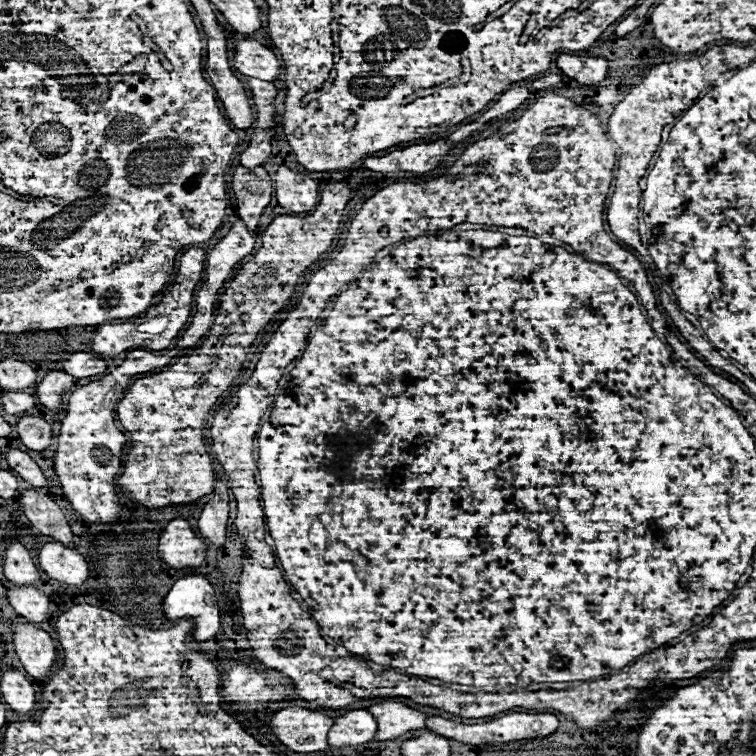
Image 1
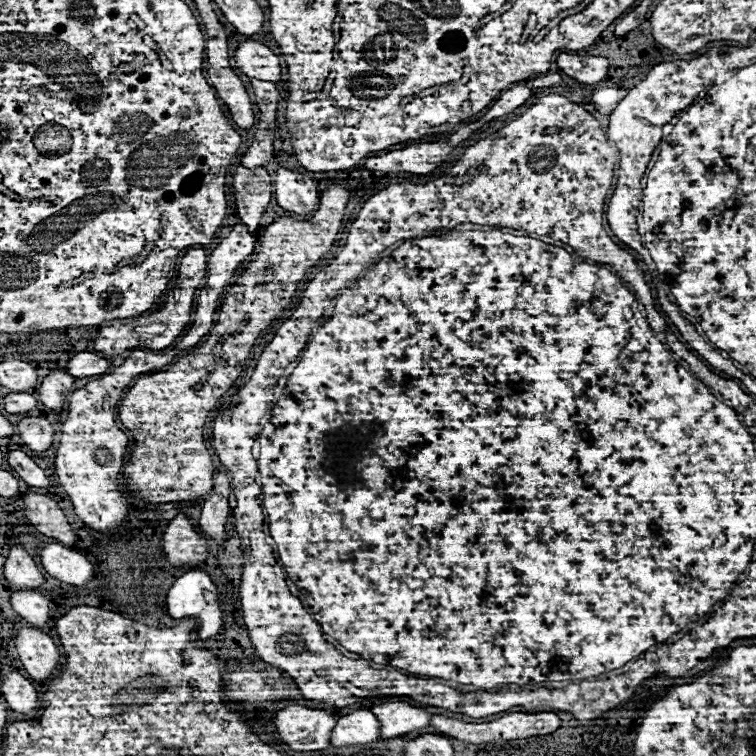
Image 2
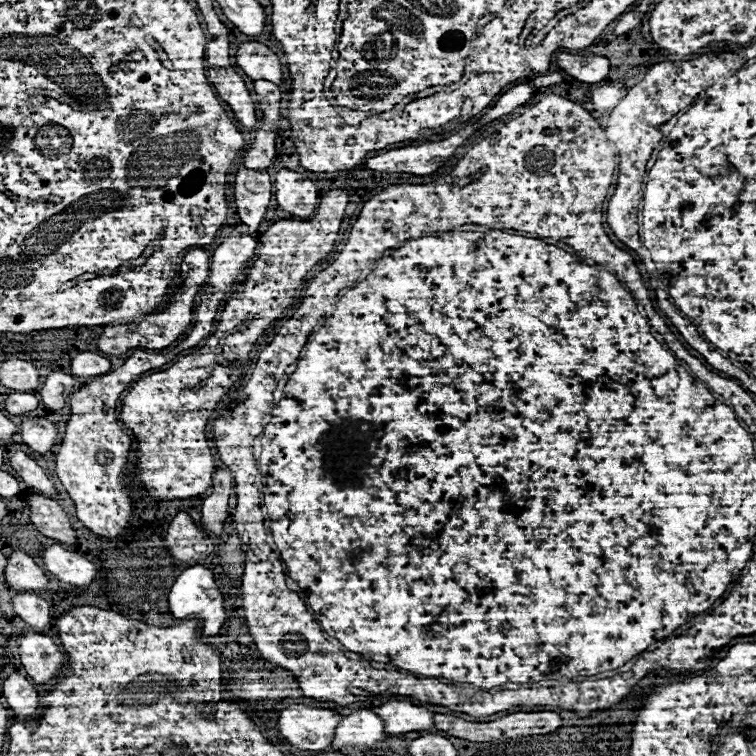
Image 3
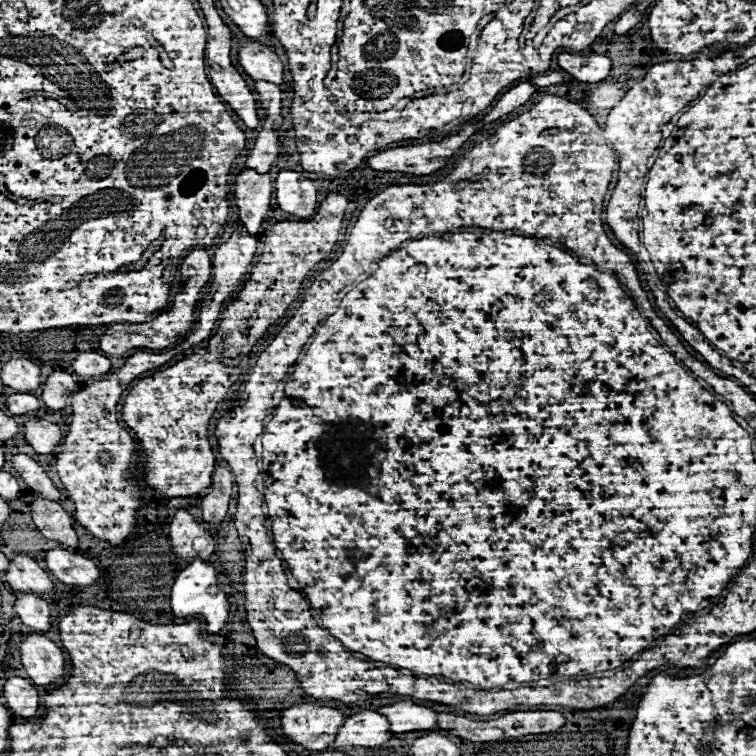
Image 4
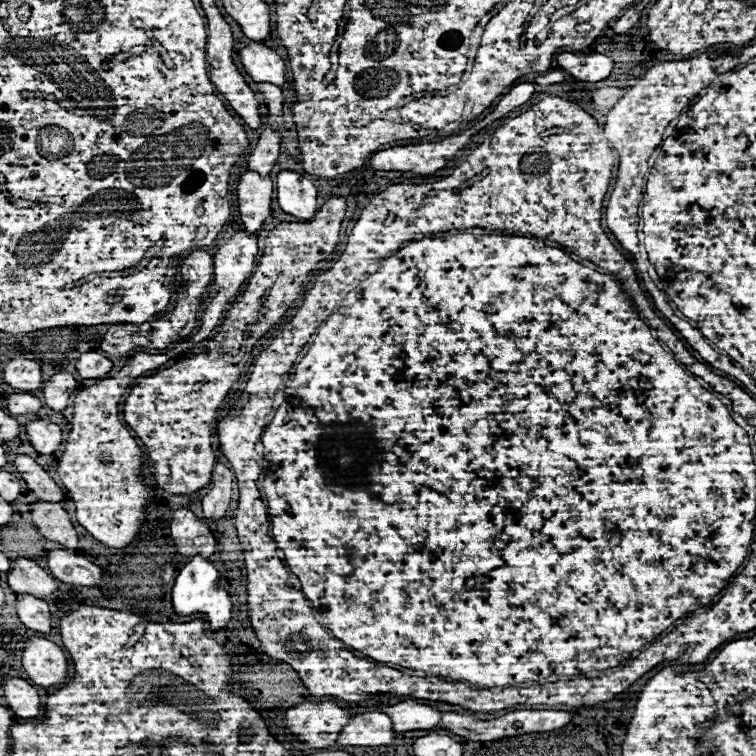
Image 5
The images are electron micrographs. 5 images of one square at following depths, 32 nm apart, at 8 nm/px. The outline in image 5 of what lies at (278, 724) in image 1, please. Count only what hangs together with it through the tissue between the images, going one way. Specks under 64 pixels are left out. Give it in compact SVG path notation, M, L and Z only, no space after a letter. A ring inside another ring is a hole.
M302 702L286 710L286 732L310 748L328 748L352 716L334 702Z

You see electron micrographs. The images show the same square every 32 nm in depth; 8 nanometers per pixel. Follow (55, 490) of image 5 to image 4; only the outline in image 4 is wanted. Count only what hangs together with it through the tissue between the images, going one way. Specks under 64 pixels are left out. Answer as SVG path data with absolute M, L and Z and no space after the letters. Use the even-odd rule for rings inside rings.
M14 454L12 456L12 466L16 468L16 472L20 474L20 478L28 484L28 488L46 500L60 500L60 492L58 488L54 488L52 480L46 476L46 472L42 470L42 466L36 464L36 460L32 460L26 454Z

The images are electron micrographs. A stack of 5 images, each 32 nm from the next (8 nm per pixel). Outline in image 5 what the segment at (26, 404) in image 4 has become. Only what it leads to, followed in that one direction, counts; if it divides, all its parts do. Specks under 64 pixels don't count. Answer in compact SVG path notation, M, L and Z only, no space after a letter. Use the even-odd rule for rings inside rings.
M18 392L10 394L6 400L6 408L12 416L22 416L22 414L36 414L42 408L42 400L36 398L34 394L28 392Z

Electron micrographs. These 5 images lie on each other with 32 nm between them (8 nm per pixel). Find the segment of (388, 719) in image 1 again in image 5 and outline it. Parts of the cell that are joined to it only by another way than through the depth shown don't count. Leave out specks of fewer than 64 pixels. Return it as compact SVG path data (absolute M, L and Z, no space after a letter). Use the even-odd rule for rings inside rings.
M412 700L398 702L394 706L382 708L384 714L390 716L392 720L392 730L394 732L412 732L412 730L432 730L440 722L440 710L416 704Z

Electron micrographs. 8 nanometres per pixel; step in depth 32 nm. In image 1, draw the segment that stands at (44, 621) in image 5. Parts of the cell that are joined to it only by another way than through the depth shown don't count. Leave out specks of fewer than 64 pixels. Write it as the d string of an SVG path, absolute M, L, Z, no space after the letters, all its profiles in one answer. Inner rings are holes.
M10 586L6 590L12 608L28 622L44 622L48 614L48 596L36 586Z

